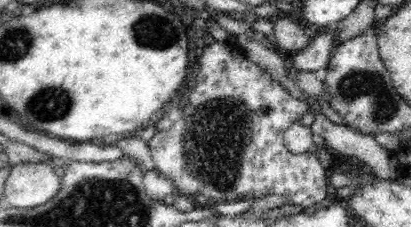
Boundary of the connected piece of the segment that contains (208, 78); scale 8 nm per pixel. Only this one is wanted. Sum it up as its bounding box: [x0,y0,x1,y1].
[148,41,327,207]

